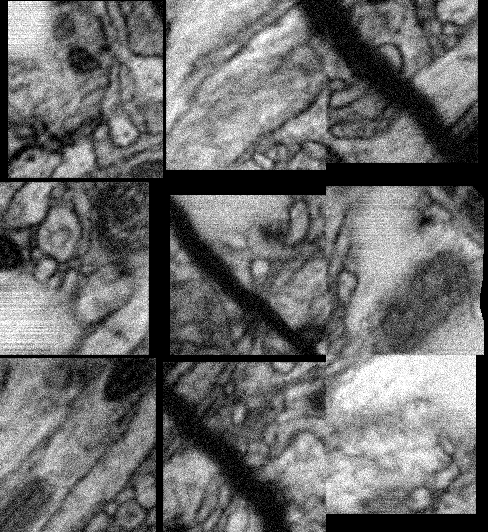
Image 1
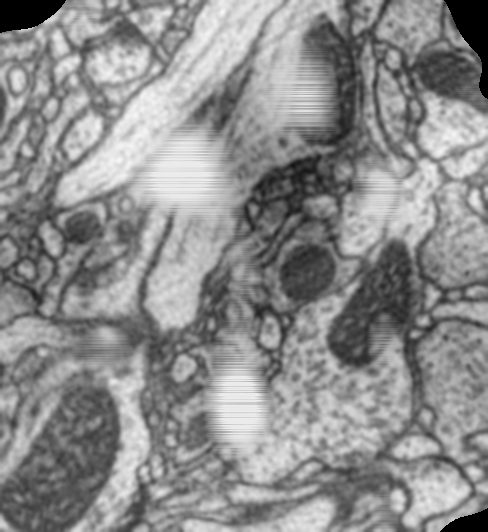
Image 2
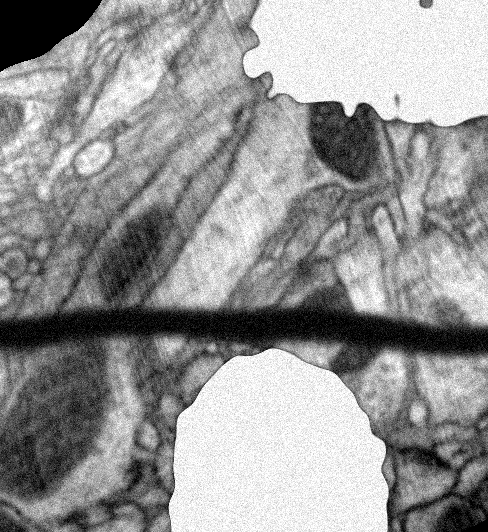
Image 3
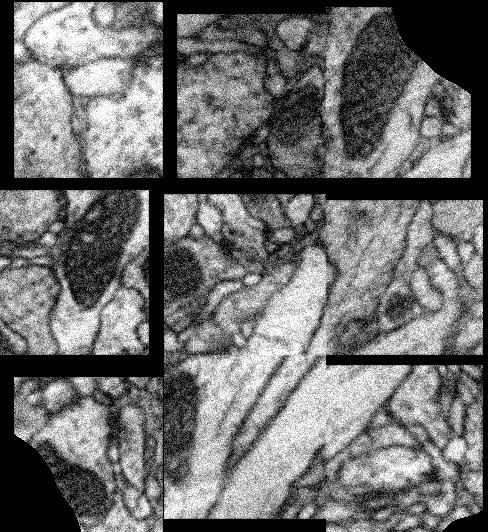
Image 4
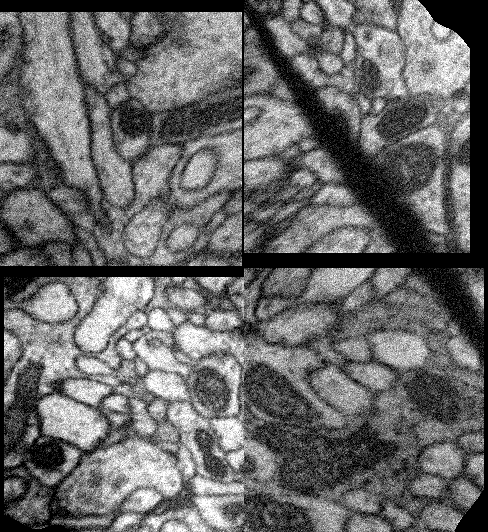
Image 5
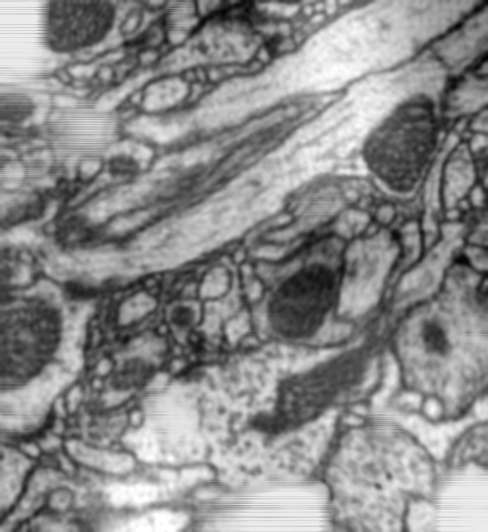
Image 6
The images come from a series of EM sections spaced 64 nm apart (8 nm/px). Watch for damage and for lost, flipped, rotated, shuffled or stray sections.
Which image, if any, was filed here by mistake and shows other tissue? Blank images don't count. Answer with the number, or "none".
5

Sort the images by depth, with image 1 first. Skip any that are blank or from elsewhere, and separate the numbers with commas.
1, 3, 6, 2, 4

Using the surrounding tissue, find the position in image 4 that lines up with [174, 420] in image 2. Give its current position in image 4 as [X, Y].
[322, 132]

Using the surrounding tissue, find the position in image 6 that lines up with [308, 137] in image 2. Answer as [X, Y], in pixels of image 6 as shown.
[372, 168]

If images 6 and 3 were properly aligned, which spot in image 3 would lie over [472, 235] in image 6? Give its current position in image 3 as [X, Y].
[427, 195]

